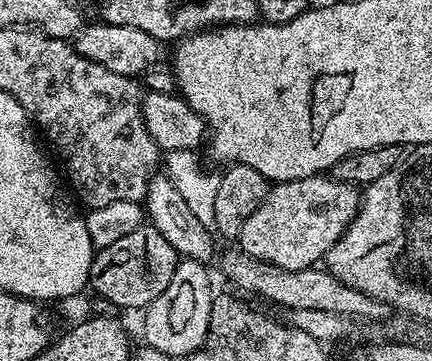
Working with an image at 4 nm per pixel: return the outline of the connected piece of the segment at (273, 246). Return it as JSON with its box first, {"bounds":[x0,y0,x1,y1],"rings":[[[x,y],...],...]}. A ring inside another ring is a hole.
{"bounds":[239,173,361,271],"rings":[[[328,173],[269,186],[262,205],[258,205],[258,209],[246,217],[246,225],[242,225],[239,250],[250,257],[258,257],[258,261],[278,265],[278,269],[297,271],[315,267],[350,225],[360,210],[361,198],[361,192],[351,183],[333,179]]]}

